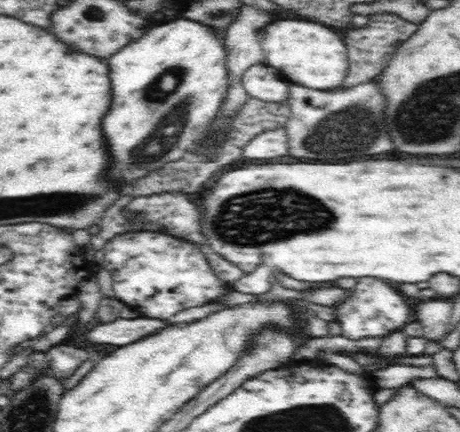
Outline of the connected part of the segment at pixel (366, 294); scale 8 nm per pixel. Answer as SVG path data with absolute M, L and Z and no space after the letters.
M362 278L356 288L352 288L352 298L346 300L346 304L338 306L338 318L342 326L342 336L348 338L364 338L364 336L384 336L390 330L400 330L412 318L408 304L402 300L390 285L376 278Z

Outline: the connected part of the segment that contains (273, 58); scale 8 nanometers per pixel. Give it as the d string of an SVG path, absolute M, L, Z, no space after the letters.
M280 19L268 23L262 31L265 65L276 68L288 82L318 91L332 91L345 80L349 54L332 27L302 19Z

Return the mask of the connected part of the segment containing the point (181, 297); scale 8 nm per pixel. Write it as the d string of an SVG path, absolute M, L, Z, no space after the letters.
M155 231L123 233L111 238L102 250L116 298L139 316L161 321L176 310L206 304L206 300L220 296L224 290L200 250L180 237Z

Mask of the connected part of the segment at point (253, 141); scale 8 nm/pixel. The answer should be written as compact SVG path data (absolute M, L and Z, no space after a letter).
M285 127L267 130L258 135L251 135L251 139L241 148L242 158L256 158L268 160L286 156L289 152L288 131Z

